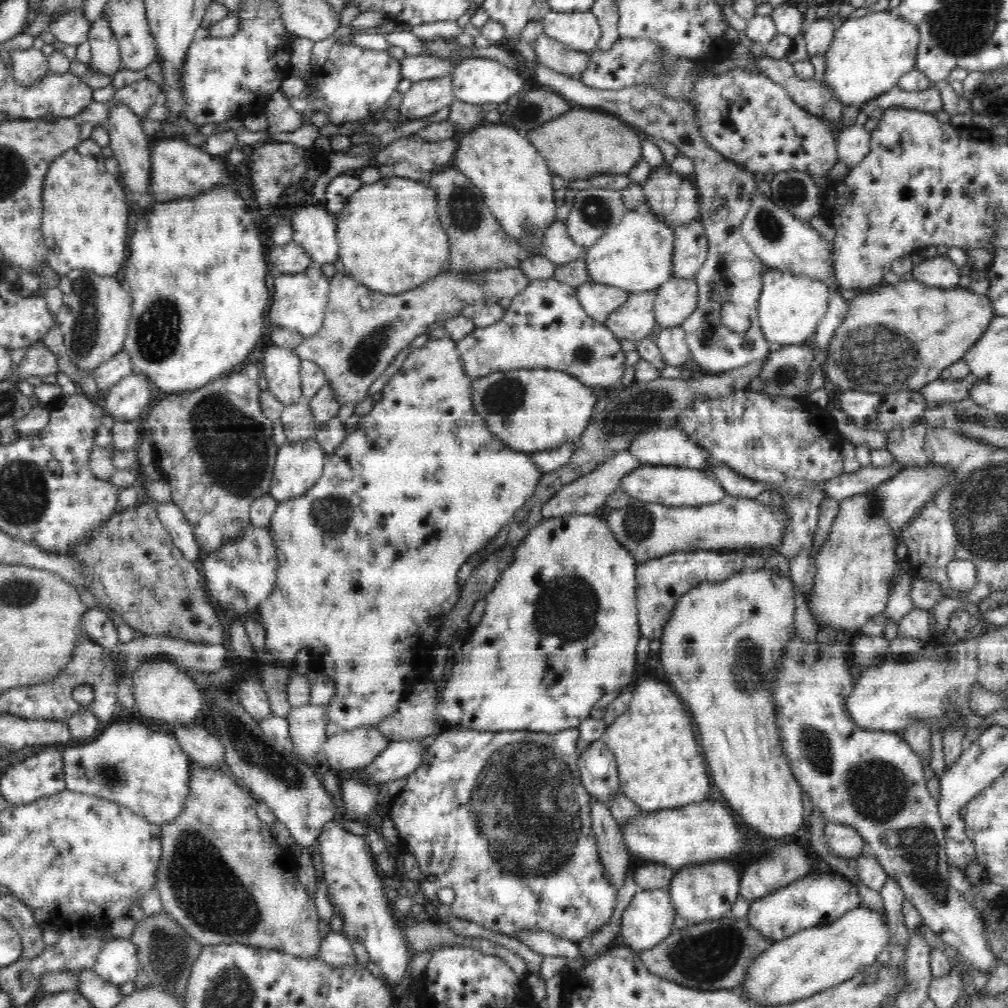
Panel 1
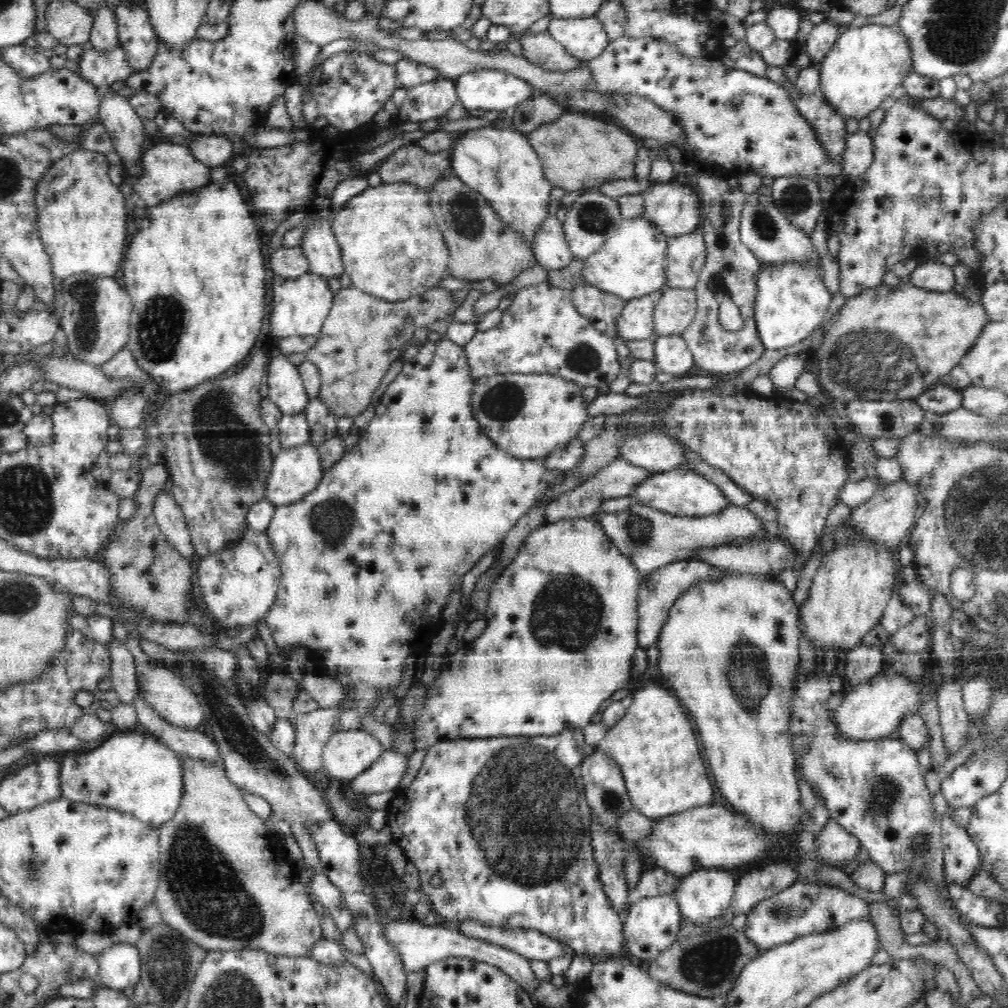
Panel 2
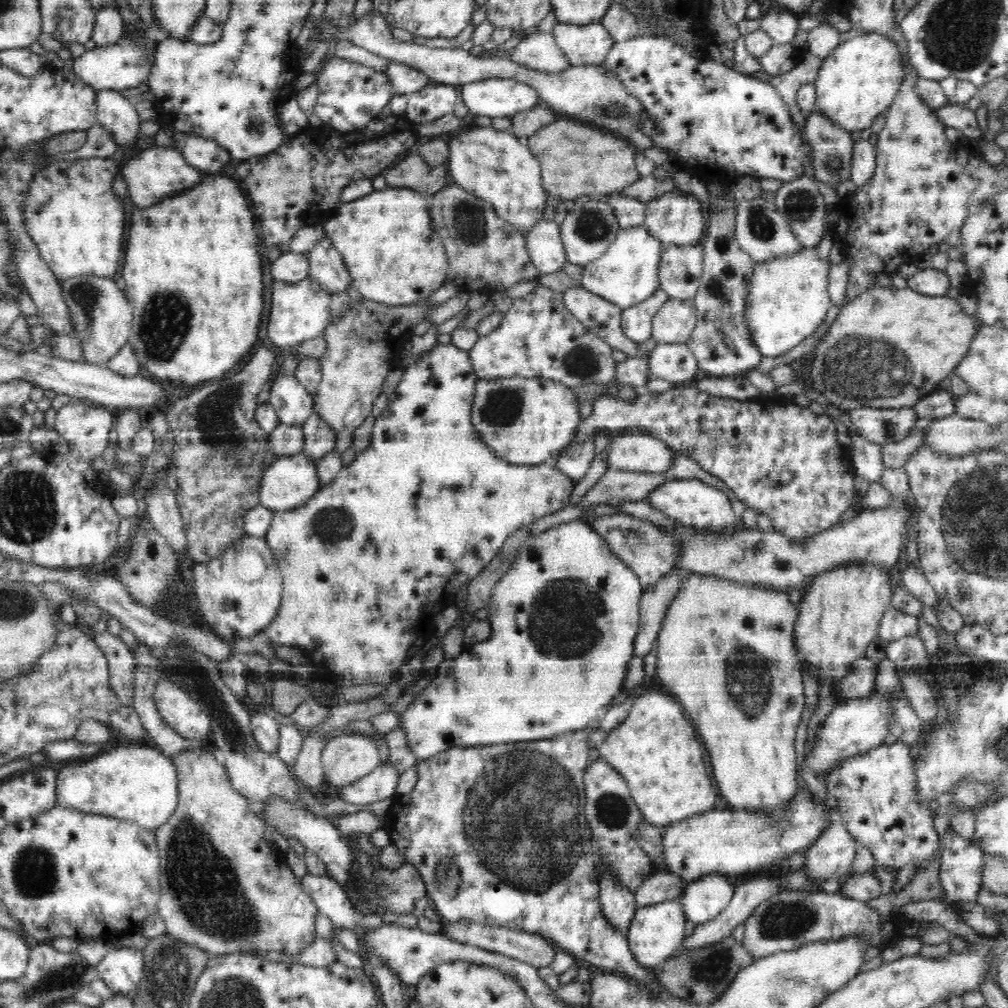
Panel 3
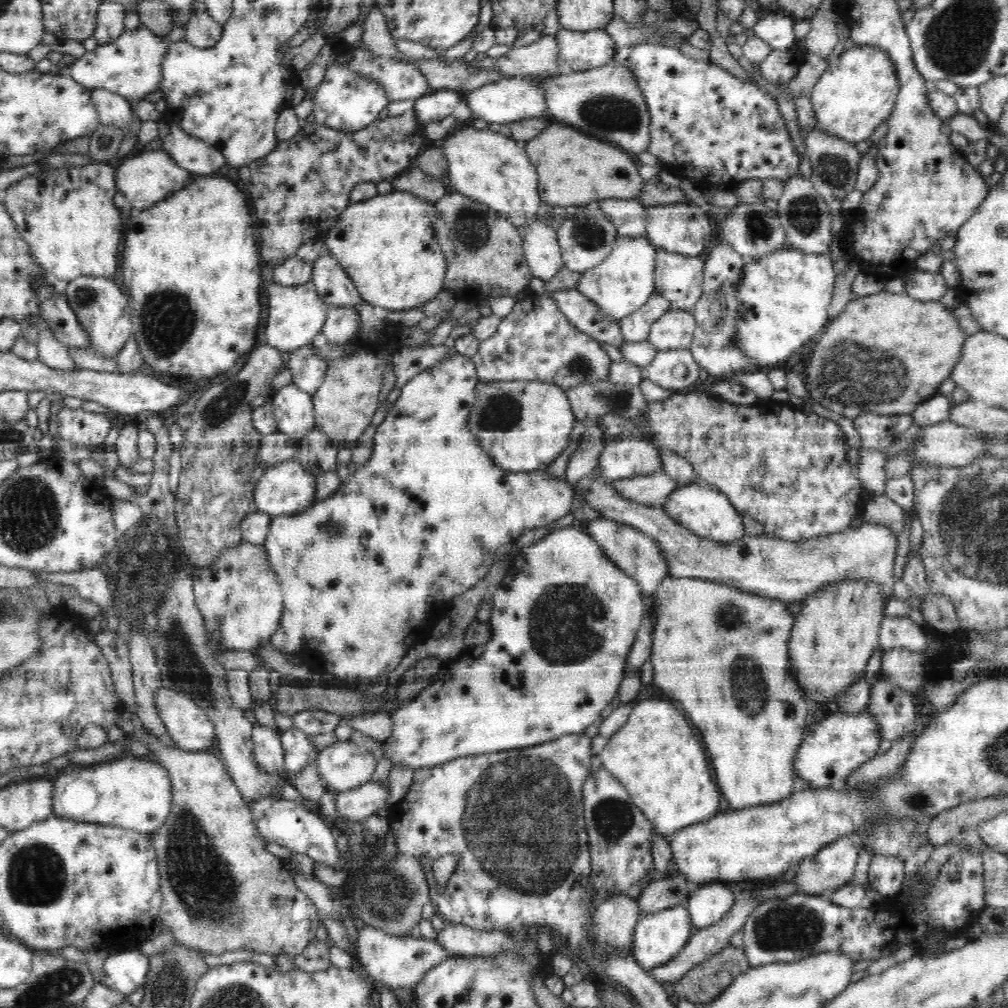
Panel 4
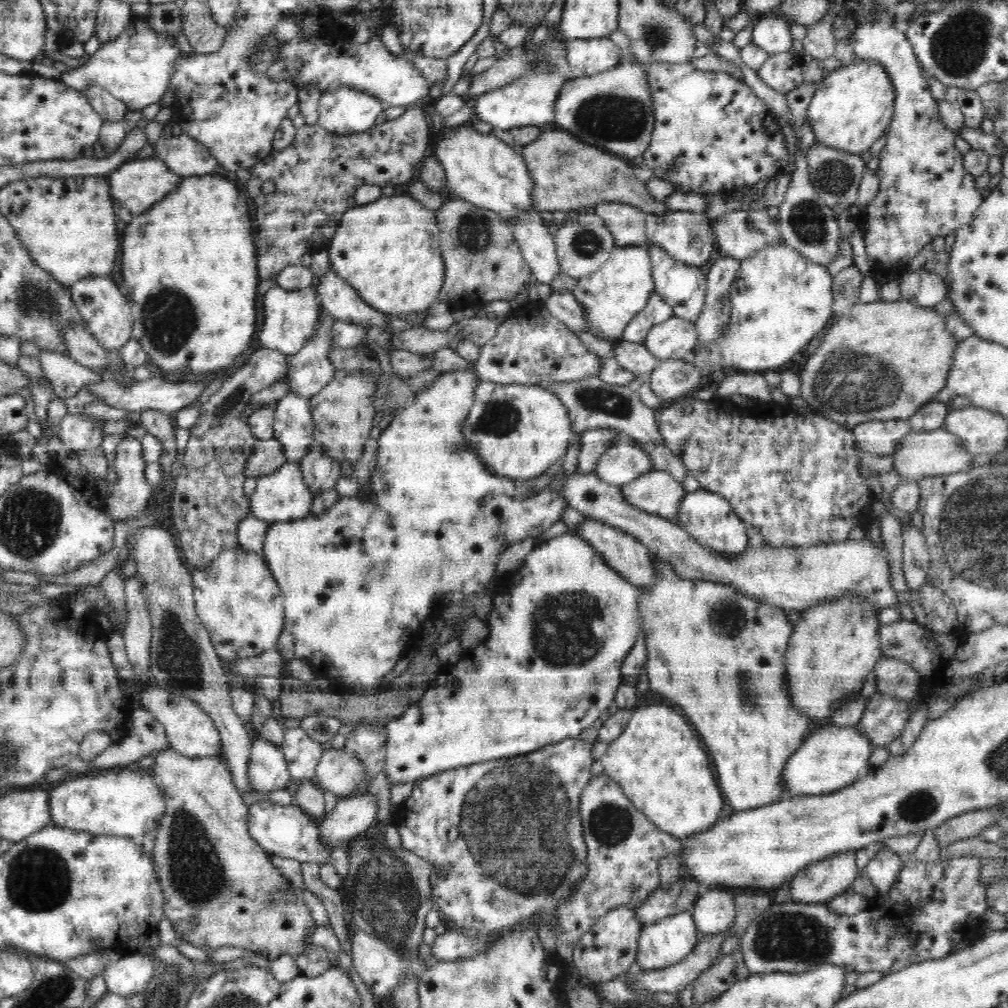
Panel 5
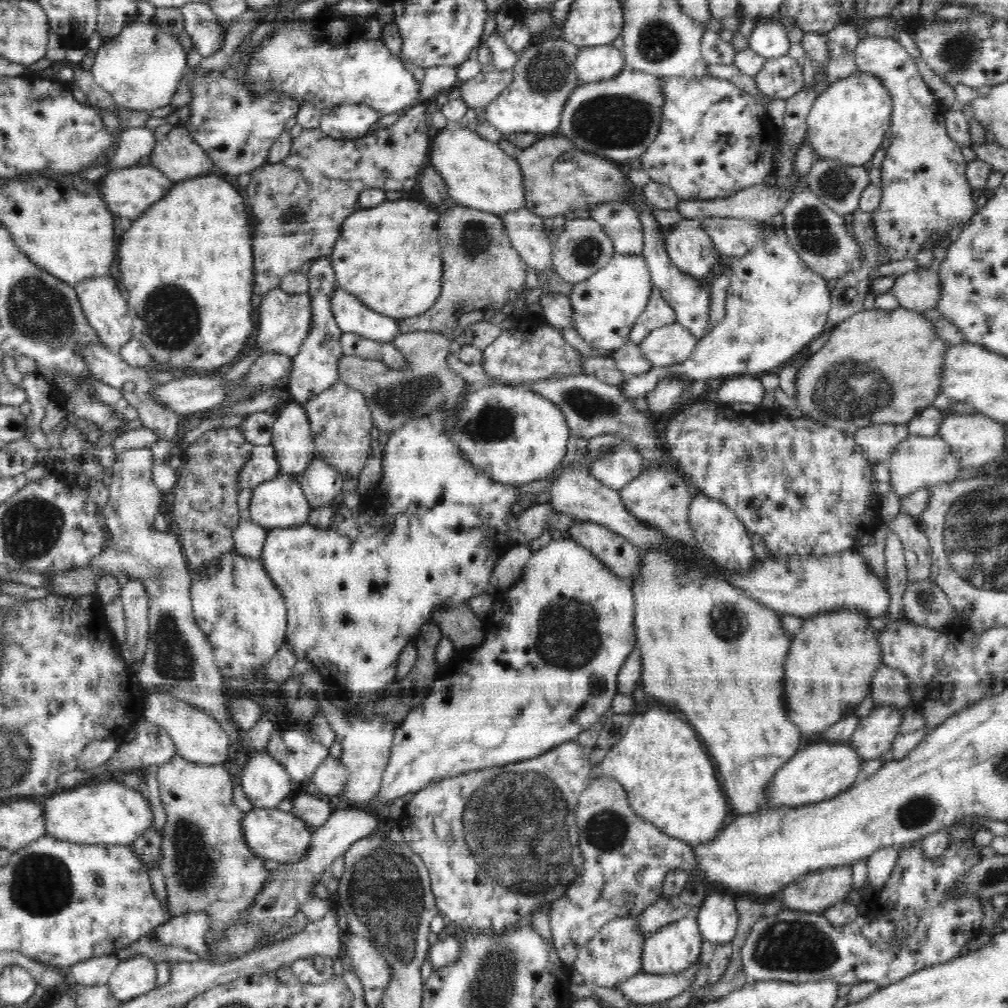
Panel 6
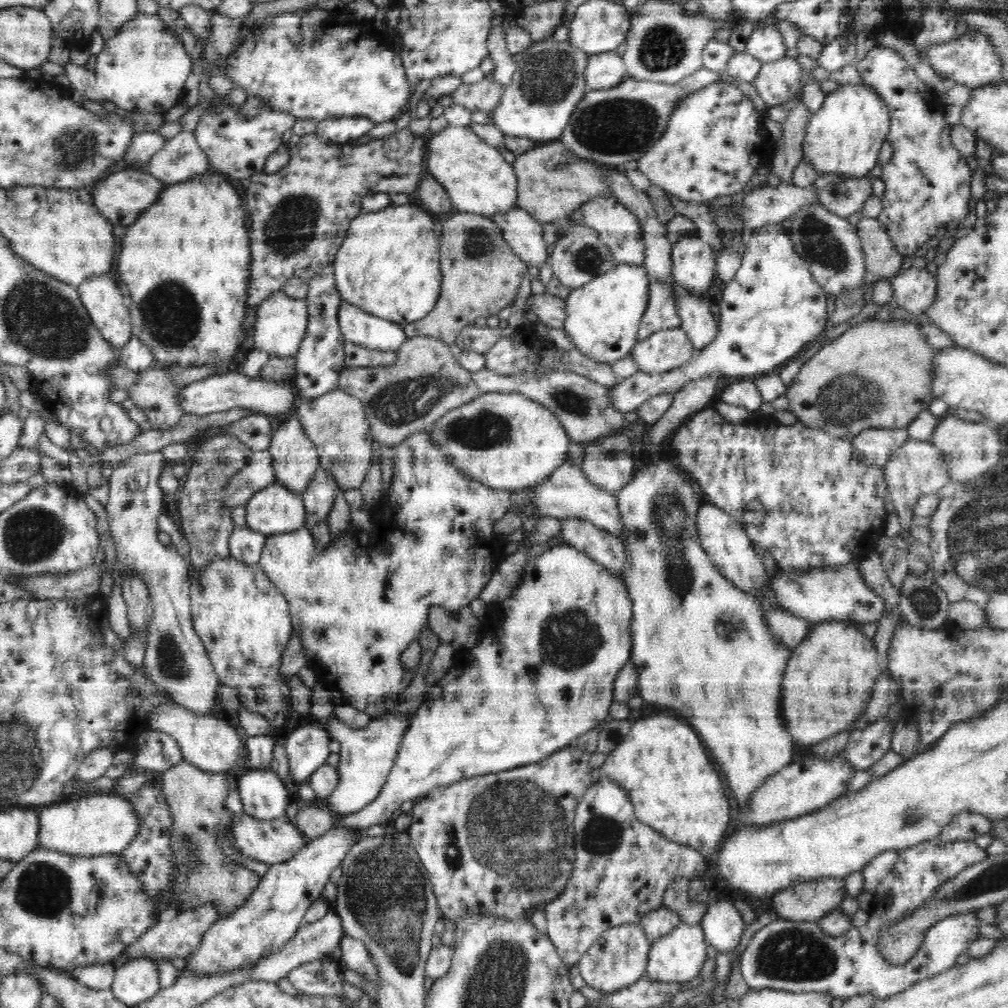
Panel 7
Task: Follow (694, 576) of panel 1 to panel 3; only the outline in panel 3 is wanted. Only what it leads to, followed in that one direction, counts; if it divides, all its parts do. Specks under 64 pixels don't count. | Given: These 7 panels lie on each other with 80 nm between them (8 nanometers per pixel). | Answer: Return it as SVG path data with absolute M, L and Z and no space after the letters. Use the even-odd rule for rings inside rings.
M675 567L670 573L662 575L656 586L643 589L639 600L640 626L635 638L634 655L644 658L655 648L668 606L692 574L692 571Z

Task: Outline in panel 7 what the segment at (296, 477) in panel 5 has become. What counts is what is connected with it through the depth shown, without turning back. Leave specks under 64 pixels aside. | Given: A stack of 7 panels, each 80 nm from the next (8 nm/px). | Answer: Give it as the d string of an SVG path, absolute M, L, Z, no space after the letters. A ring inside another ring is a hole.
M272 483L253 494L246 502L246 525L264 533L280 534L298 530L306 524L303 495Z

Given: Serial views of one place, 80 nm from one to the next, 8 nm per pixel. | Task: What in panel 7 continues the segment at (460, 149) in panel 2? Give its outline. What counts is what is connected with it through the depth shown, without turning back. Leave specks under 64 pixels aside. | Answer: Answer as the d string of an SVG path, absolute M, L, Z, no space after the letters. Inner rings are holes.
M448 124L441 132L430 133L427 150L428 174L436 177L448 191L454 211L490 217L517 206L518 179L512 163L508 163L496 147L480 139L470 126Z

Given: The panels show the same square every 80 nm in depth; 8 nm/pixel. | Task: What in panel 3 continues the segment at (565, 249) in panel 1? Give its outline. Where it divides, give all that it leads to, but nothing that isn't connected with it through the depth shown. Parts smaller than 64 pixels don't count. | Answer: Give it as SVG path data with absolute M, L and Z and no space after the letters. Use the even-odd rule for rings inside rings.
M542 219L524 233L528 255L540 275L556 272L566 263L566 251L560 236L560 224Z

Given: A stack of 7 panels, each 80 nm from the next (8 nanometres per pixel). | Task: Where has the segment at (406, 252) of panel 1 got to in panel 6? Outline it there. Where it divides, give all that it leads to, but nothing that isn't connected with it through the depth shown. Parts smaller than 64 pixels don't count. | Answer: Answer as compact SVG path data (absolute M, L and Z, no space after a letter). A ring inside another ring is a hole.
M414 199L386 200L378 206L361 208L343 222L338 240L331 252L331 263L337 284L354 295L368 309L395 321L424 314L440 296L443 278L440 237L437 220L440 209Z

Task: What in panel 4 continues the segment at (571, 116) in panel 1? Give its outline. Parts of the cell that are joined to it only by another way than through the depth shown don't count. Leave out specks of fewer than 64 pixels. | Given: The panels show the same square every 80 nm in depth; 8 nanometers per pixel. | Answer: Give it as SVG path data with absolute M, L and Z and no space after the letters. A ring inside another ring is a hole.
M553 122L526 144L526 153L538 173L538 193L540 202L554 206L586 206L595 205L602 199L615 198L624 200L639 200L645 180L638 173L636 158L628 154L624 149L612 143L606 143L592 137L564 123ZM566 152L580 152L580 162L590 162L590 172L586 170L574 170L570 162L574 160L562 160L556 154Z

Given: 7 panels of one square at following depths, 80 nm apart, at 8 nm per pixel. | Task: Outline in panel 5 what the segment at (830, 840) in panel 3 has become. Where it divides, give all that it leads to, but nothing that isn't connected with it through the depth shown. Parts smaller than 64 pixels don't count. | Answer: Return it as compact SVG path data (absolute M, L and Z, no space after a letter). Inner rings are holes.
M838 852L798 871L790 880L788 897L802 903L826 903L837 894L852 890L858 871L854 852Z

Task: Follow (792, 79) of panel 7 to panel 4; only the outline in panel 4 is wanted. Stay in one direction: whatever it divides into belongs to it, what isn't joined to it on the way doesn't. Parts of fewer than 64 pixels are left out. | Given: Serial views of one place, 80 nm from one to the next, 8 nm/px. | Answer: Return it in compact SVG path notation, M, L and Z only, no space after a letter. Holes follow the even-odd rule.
M774 49L760 64L757 69L761 76L773 84L788 83L796 75L799 63L794 59L794 54L788 49Z

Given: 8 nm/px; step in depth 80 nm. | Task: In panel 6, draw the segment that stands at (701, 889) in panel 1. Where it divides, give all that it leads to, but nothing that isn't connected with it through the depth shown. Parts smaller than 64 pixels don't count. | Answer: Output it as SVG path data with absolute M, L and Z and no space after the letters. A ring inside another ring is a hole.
M710 894L693 913L704 940L722 945L731 942L738 926L735 896Z

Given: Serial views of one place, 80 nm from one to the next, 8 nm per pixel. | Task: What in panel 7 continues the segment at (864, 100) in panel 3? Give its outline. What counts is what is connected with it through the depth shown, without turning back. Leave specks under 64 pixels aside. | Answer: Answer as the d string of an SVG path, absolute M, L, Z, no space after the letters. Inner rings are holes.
M841 85L825 95L824 104L812 114L806 127L802 151L818 173L842 173L846 177L869 177L880 147L887 140L890 112L884 99L870 85Z

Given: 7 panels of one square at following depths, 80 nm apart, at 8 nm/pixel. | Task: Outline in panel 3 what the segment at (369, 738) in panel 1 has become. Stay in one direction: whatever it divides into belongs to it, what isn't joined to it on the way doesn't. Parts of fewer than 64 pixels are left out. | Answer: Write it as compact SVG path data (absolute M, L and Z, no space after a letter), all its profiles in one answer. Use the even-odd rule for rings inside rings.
M356 733L332 737L321 754L326 781L341 788L372 772L380 761L374 739Z

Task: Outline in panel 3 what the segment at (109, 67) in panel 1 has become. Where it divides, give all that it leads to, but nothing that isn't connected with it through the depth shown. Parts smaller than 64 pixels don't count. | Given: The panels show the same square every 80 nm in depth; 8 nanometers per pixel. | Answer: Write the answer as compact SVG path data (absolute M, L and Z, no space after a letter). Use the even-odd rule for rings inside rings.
M105 4L96 11L91 39L96 46L110 46L123 38L125 23L115 4Z

